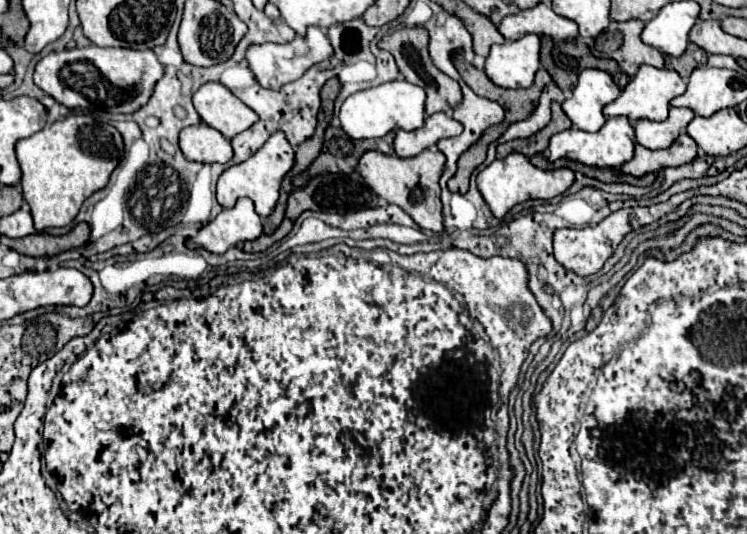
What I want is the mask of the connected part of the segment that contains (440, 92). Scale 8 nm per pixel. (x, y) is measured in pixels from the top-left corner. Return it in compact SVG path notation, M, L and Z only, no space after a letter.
M424 27L398 29L388 39L378 41L378 47L384 51L390 51L394 55L396 65L406 81L420 85L426 91L426 113L428 115L438 113L438 111L450 111L462 101L460 85L454 79L450 79L448 75L444 75L440 69L436 69L436 65L432 63L432 59L428 55L428 31Z

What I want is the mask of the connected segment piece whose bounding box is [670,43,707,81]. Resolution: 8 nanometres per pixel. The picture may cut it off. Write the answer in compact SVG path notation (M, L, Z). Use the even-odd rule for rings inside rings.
M689 43L688 48L678 58L670 57L670 69L674 69L687 81L692 71L707 62L707 54L697 45Z

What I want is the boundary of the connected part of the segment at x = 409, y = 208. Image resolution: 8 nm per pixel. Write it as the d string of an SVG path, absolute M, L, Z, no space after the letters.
M432 145L424 149L420 155L402 159L398 155L384 155L380 151L366 151L360 157L358 171L364 177L364 181L388 203L394 203L402 207L422 229L440 233L444 229L442 225L442 203L440 203L440 185L438 179L442 175L442 167L446 163L446 157L442 151Z

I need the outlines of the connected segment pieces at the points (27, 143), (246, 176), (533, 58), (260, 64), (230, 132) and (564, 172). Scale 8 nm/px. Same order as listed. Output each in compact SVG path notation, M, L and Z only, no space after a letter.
M68 115L66 119L44 127L32 137L20 139L16 143L16 157L22 169L20 189L24 201L30 205L36 231L44 231L46 227L66 227L78 215L84 199L108 185L114 167L122 159L122 135L112 125L94 121L92 115Z
M276 131L268 137L268 141L246 161L228 167L220 179L218 179L218 203L222 207L234 207L236 199L240 197L248 197L254 201L256 205L256 213L260 217L270 215L270 211L274 211L274 205L278 201L278 189L282 183L282 177L292 169L294 165L294 149L290 147L290 143L286 141L282 131Z
M534 33L516 41L494 45L486 57L484 71L498 85L506 89L530 87L540 69L540 37Z
M310 27L304 37L296 35L288 43L280 43L280 45L278 43L260 43L260 45L250 45L246 49L248 67L252 69L256 81L266 89L278 89L278 87L282 87L282 83L290 83L290 81L302 77L302 73L306 69L310 69L314 63L328 59L330 55L332 55L332 45L330 45L328 37L324 35L324 31L318 27Z
M204 83L192 95L192 103L200 119L228 139L250 129L258 121L258 115L222 83Z
M510 153L504 159L494 159L488 167L484 167L478 173L478 189L488 203L494 217L504 217L508 209L512 209L516 203L522 203L526 199L552 199L560 193L564 193L574 181L574 171L570 169L550 169L542 171L534 167L522 153Z

